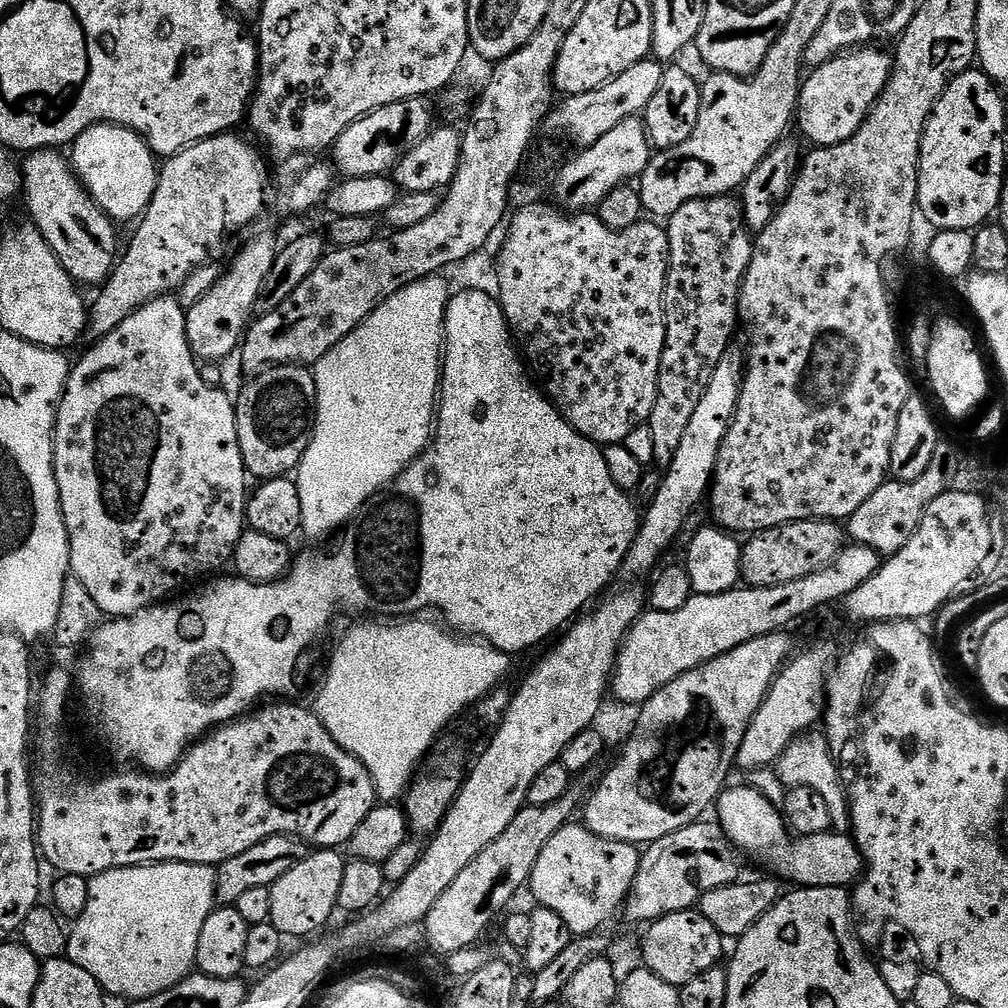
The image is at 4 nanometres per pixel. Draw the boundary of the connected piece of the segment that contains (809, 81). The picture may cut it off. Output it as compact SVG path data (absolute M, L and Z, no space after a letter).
M868 48L859 54L842 54L835 60L827 60L821 68L811 69L803 77L794 124L796 128L800 127L809 145L829 148L846 142L860 129L869 108L876 105L877 98L888 84L893 57L889 53L887 56L884 52L872 50Z

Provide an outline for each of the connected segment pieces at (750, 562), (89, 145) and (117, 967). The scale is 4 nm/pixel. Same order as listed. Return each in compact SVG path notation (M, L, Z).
M799 520L782 526L774 526L770 530L762 530L749 535L747 540L740 549L740 575L743 583L749 588L773 588L782 586L786 582L798 582L798 578L806 578L828 567L840 553L840 549L845 547L846 532L839 523L830 520Z
M95 124L92 128L87 128L71 145L70 158L77 175L84 182L84 187L91 191L96 203L113 221L132 219L135 221L143 217L156 189L158 160L139 132L134 132L131 128L123 128L121 124Z
M142 864L139 868L112 868L89 879L90 898L86 902L86 910L71 925L68 934L68 950L66 958L74 962L74 966L82 966L86 974L90 974L99 982L109 997L125 996L129 1002L149 1000L152 996L170 990L174 985L181 984L193 971L198 950L198 934L202 934L202 926L211 914L216 901L216 868L210 864Z

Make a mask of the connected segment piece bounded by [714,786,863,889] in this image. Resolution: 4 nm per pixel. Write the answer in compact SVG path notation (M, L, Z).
M725 787L720 793L720 799L714 805L717 812L718 823L724 829L728 843L733 849L745 852L753 856L764 868L769 868L773 877L786 882L789 880L796 888L843 888L855 885L859 881L863 871L863 860L860 851L856 848L856 842L851 835L843 832L827 831L813 836L795 836L790 831L779 807L776 808L756 788L732 788Z

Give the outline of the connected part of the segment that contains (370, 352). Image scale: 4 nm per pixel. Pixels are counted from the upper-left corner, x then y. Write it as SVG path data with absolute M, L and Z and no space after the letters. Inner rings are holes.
M440 274L425 276L422 280L415 280L407 284L402 290L398 290L390 298L386 298L379 306L359 324L352 333L338 346L334 346L314 366L316 377L316 428L312 431L312 440L308 443L308 449L300 466L294 473L294 479L300 497L302 498L302 528L312 536L320 536L323 532L332 532L336 527L347 525L359 512L360 507L366 501L372 499L381 491L383 486L391 485L392 481L428 447L434 435L434 417L438 411L438 393L442 387L442 349L444 346L444 312L448 308L450 291L445 277Z

